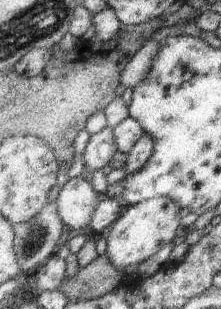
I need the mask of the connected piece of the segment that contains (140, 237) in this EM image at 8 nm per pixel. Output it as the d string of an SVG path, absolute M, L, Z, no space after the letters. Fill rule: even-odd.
M154 196L135 205L124 205L119 217L103 234L107 243L105 258L115 269L147 261L147 258L156 254L159 248L167 245L174 238L180 220L180 209L167 196Z

